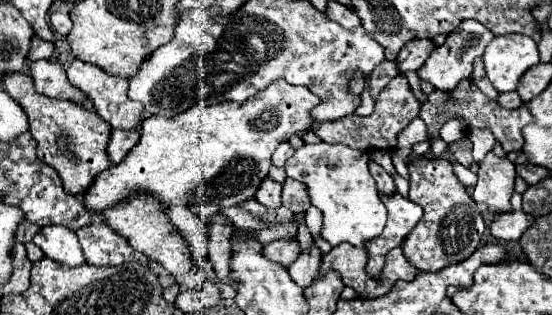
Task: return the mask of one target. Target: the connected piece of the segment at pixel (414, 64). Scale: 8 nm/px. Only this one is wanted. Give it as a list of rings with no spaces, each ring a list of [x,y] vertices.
[[[417,38],[417,40],[409,40],[409,44],[405,44],[405,48],[401,50],[401,54],[397,56],[397,68],[401,74],[413,70],[417,72],[425,60],[431,56],[431,52],[435,50],[435,42],[431,38]]]

